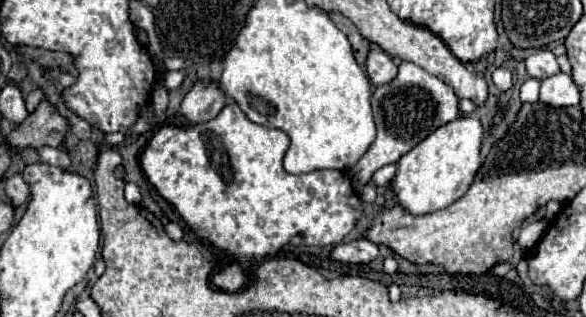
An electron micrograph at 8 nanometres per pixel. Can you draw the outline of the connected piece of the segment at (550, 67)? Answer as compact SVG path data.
M538 49L538 51L534 51L534 53L526 59L526 69L528 69L528 73L530 73L532 77L536 77L536 79L540 79L540 81L546 79L546 77L552 77L552 75L556 75L556 73L560 71L554 53L548 51L548 49Z

